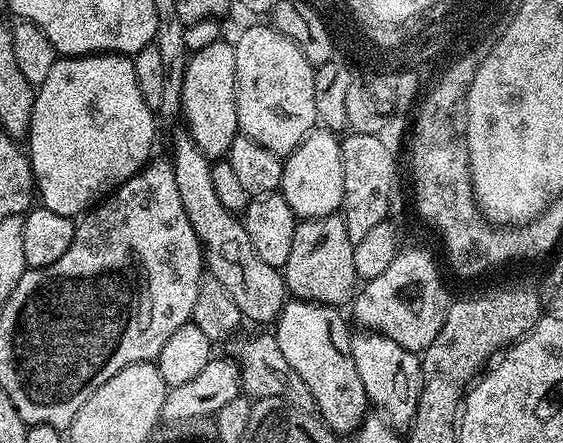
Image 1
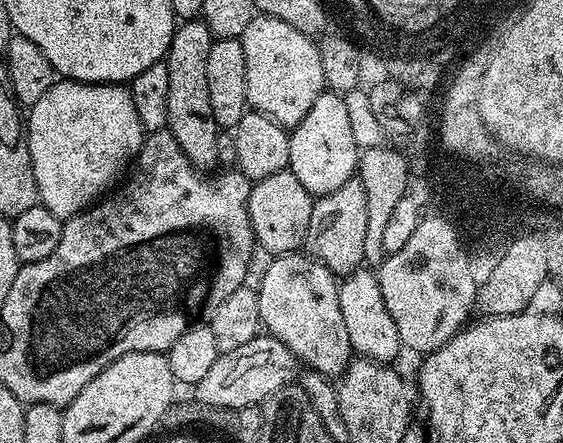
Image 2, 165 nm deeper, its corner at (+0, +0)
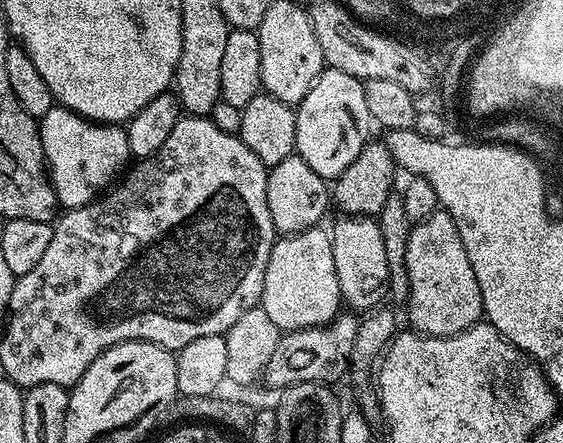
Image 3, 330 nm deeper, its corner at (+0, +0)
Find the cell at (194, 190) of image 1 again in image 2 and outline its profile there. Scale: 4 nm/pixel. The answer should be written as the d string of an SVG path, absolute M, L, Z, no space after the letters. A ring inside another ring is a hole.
M203 19L183 21L172 36L166 57L170 70L167 131L178 142L182 154L186 154L198 170L208 170L204 168L218 161L218 134L221 129L214 122L214 110L210 110L210 90L206 86L206 61L210 58L213 39Z

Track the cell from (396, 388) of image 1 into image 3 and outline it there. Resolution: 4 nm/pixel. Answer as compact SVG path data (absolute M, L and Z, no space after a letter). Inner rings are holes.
M348 216L340 219L344 220L330 228L337 290L340 292L341 301L347 307L349 304L353 313L367 314L385 303L384 291L388 288L390 265L386 258L380 226L375 219L368 216Z

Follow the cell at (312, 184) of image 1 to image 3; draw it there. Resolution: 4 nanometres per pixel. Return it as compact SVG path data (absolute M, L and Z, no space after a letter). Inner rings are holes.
M325 67L317 76L316 81L310 86L310 90L295 105L296 113L296 146L295 155L314 170L325 182L335 181L358 158L358 154L364 148L366 137L360 133L352 112L361 111L362 104L359 99L347 100L344 97L344 88L352 88L358 84L356 77L338 70Z

